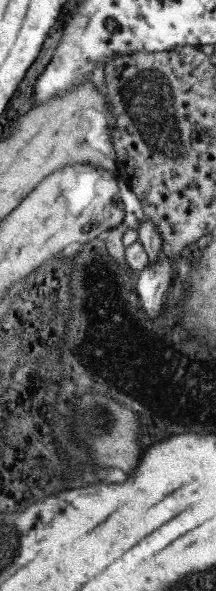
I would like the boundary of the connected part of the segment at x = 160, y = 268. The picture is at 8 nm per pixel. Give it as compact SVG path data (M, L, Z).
M160 249L160 256L156 262L148 263L148 266L140 269L136 274L135 291L140 299L140 307L146 311L150 319L158 315L158 309L162 305L162 297L169 287L170 277L166 270L170 269L170 257L164 256Z

